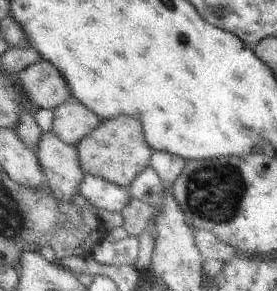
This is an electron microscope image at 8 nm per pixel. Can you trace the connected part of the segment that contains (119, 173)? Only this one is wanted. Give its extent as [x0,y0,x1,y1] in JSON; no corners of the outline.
[76,115,154,188]

